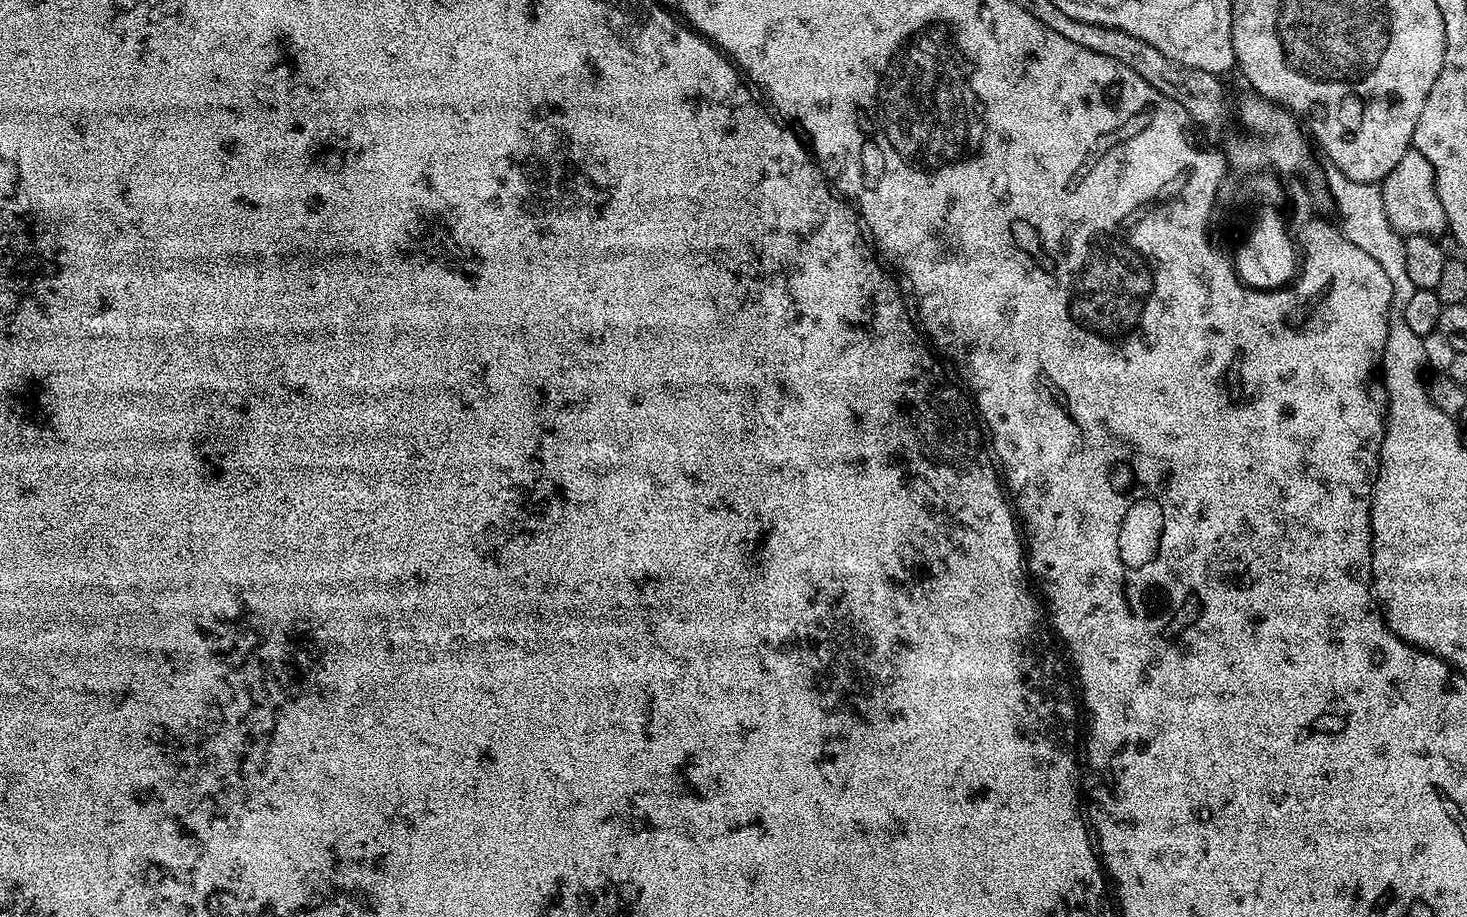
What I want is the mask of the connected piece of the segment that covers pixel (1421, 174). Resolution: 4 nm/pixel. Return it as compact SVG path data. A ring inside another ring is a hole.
M1410 150L1402 154L1402 162L1390 170L1390 174L1379 185L1382 202L1385 203L1386 218L1390 218L1390 226L1401 236L1435 236L1441 235L1448 226L1448 219L1442 210L1442 202L1436 189L1436 175L1426 162L1424 155Z

